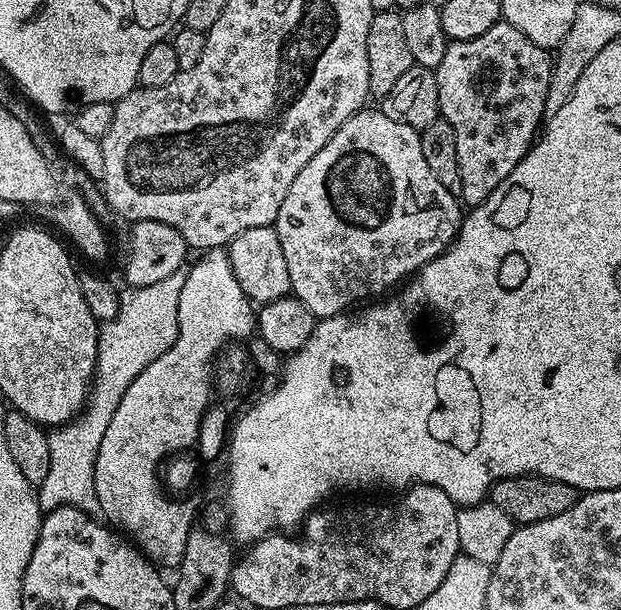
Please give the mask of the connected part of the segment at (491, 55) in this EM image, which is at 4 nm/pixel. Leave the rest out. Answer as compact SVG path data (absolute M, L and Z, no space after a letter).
M499 21L496 25L492 25L492 29L488 29L488 33L480 33L480 37L472 37L468 41L447 42L444 49L444 61L440 61L440 65L436 68L438 109L441 118L446 119L448 125L452 125L452 133L456 133L456 162L460 164L460 189L457 194L463 204L483 203L492 193L492 189L496 189L496 185L500 185L500 181L504 181L504 177L508 177L508 173L512 173L512 169L516 169L519 161L533 147L534 140L539 134L540 126L544 121L544 105L550 88L551 66L552 55L547 48L536 45L536 41L530 41L528 37L524 37L524 33L520 33L520 29L508 25L505 21Z

